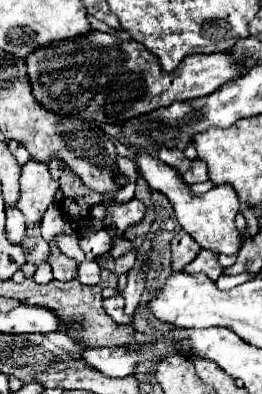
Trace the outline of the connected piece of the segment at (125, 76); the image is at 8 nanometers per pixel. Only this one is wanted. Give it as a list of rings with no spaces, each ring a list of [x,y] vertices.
[[[98,30],[76,38],[76,42],[56,42],[54,46],[36,50],[26,58],[26,68],[34,96],[38,96],[38,102],[46,108],[106,124],[120,124],[124,118],[170,106],[172,100],[208,96],[244,74],[244,66],[238,64],[230,52],[192,54],[186,56],[174,72],[164,72],[158,58],[142,44],[134,40],[122,42]]]

